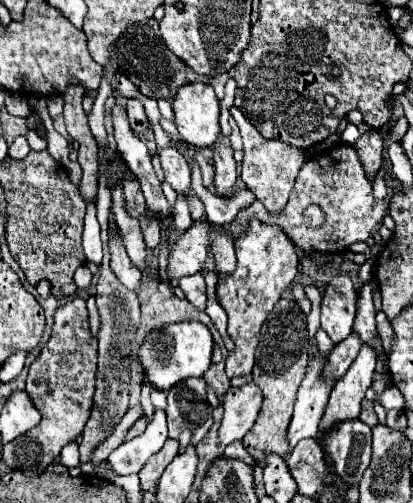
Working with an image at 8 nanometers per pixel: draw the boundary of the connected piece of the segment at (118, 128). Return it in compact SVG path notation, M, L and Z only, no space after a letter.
M114 105L112 121L114 121L114 137L118 143L118 153L122 155L128 169L138 177L142 193L146 197L146 207L158 215L168 215L170 205L160 189L160 181L150 163L150 151L146 143L134 135L128 121L128 113L122 105Z

